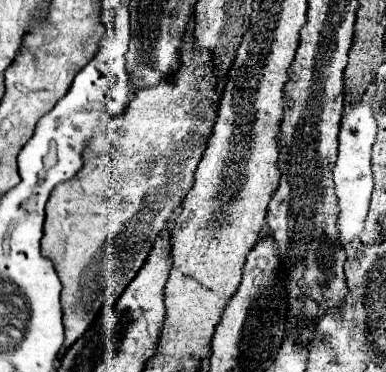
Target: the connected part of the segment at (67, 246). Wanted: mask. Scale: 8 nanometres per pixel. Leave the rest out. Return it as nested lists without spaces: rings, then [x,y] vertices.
[[[190,17],[188,31],[180,45],[180,67],[168,81],[160,81],[154,87],[138,89],[126,111],[112,117],[108,131],[90,141],[84,153],[84,165],[74,179],[54,187],[46,203],[42,253],[54,261],[56,273],[62,281],[62,309],[66,341],[62,353],[92,325],[100,313],[101,327],[114,329],[116,310],[104,306],[104,293],[122,295],[128,283],[136,277],[152,251],[160,231],[172,221],[174,213],[184,203],[194,183],[194,171],[208,147],[212,127],[218,119],[218,101],[222,99],[224,85],[218,83],[214,59],[208,49],[196,49],[194,43],[194,17]]]

